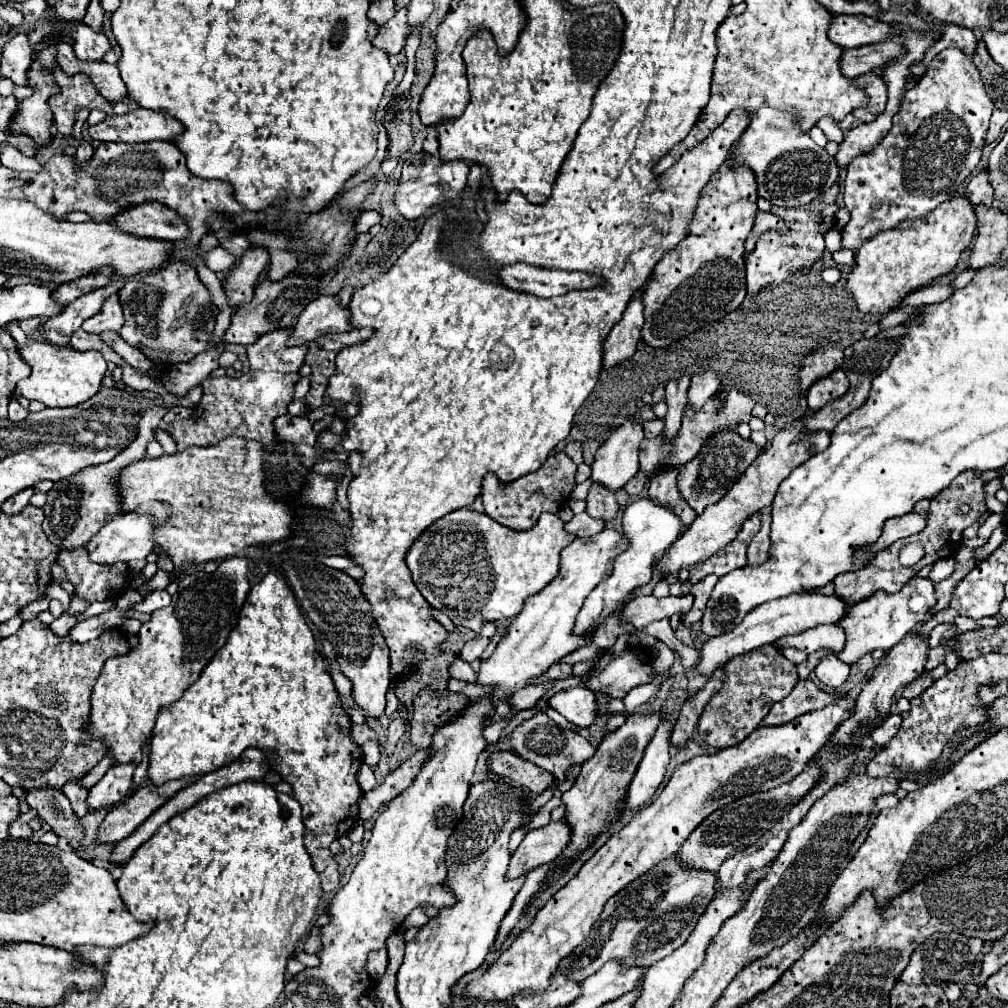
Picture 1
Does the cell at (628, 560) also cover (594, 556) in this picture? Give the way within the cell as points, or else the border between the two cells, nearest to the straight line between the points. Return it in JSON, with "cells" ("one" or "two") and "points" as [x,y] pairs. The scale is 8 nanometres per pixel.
{"cells":"two","points":[[599,585],[600,582],[609,578],[609,575],[612,573],[616,556],[619,556],[624,550],[628,549],[628,539],[623,533]]}

